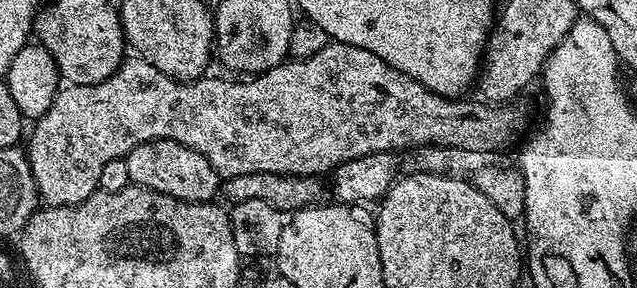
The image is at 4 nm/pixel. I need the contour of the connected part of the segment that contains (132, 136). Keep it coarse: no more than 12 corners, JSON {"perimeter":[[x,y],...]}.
{"perimeter":[[362,46],[236,80],[128,58],[26,143],[39,199],[173,140],[222,178],[500,152],[520,102],[440,96]]}

